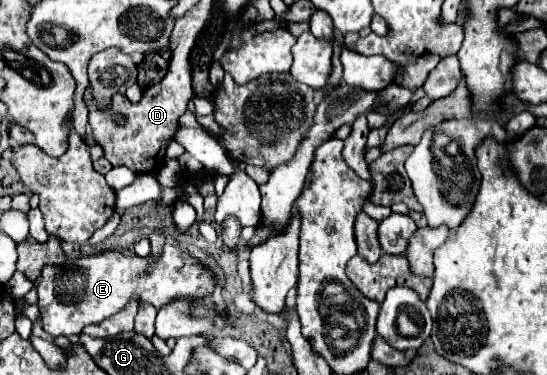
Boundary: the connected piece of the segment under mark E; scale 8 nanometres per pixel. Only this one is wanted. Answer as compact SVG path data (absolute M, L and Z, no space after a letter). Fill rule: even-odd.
M166 243L164 253L160 259L154 257L138 257L130 251L118 253L118 251L106 251L92 257L80 257L80 259L68 259L64 265L58 267L44 267L42 277L38 281L38 309L42 315L42 329L50 335L80 335L82 329L90 323L100 323L120 311L128 301L136 295L140 301L152 303L156 309L166 305L168 301L176 297L192 297L192 299L210 299L212 289L216 285L216 279L206 271L194 257L182 259L182 251L176 243Z

